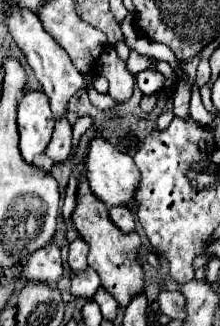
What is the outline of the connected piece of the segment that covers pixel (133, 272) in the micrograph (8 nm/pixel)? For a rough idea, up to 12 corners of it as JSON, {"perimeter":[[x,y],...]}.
{"perimeter":[[79,181],[73,225],[119,303],[145,295],[141,237],[121,233]]}

